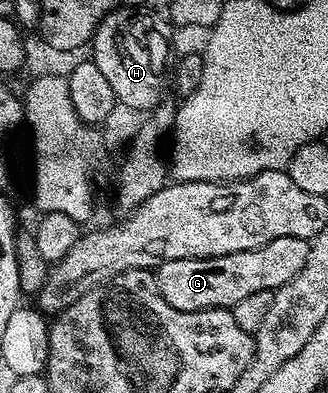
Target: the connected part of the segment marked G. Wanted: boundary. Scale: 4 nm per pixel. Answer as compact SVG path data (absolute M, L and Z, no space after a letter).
M275 237L275 241L267 241L259 249L247 249L243 253L227 253L223 257L207 257L206 259L184 259L183 261L167 261L156 268L157 284L163 297L175 309L184 311L202 311L223 307L232 309L243 297L251 297L251 293L276 291L287 285L303 265L307 265L307 253L310 240L299 237Z

